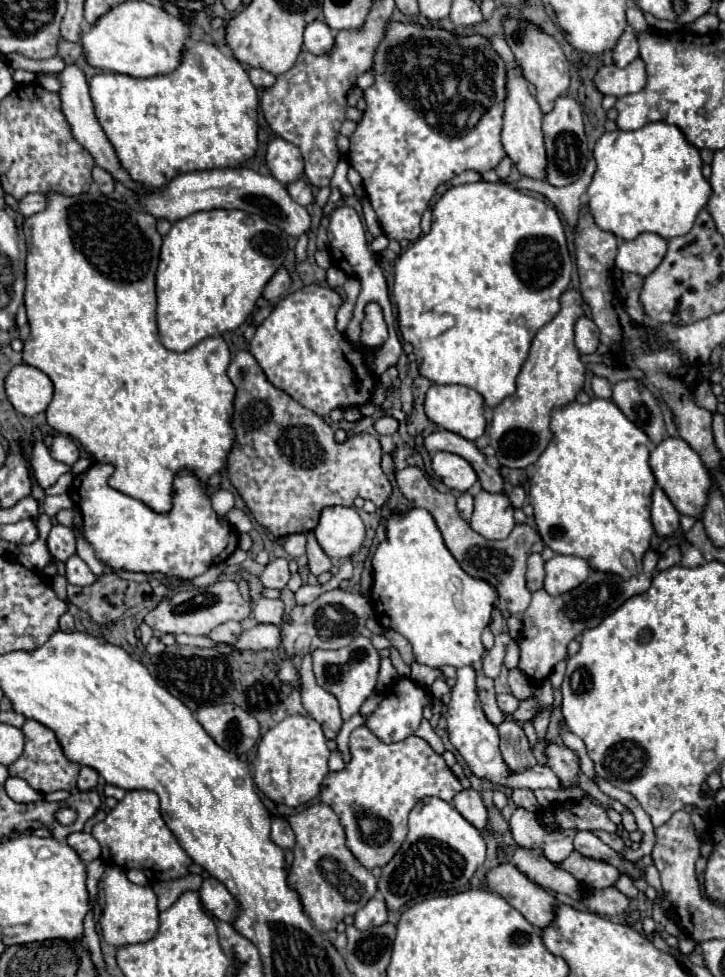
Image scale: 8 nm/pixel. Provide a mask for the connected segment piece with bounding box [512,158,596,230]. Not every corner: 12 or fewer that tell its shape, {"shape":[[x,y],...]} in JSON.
{"shape":[[596,161],[574,184],[556,188],[544,180],[520,178],[512,186],[544,194],[576,230],[580,198],[591,183]]}

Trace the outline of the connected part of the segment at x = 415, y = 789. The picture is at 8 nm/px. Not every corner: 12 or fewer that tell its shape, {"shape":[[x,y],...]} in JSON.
{"shape":[[362,724],[320,798],[372,870],[424,796],[458,778],[424,738],[386,744]]}

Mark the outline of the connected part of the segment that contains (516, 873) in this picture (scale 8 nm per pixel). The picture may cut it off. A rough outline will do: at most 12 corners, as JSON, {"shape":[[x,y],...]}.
{"shape":[[514,864],[486,872],[484,884],[532,926],[546,928],[556,900]]}

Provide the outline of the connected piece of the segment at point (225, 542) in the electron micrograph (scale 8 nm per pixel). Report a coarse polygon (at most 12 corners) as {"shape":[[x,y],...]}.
{"shape":[[192,470],[170,512],[74,476],[84,538],[116,570],[196,578],[238,548]]}

